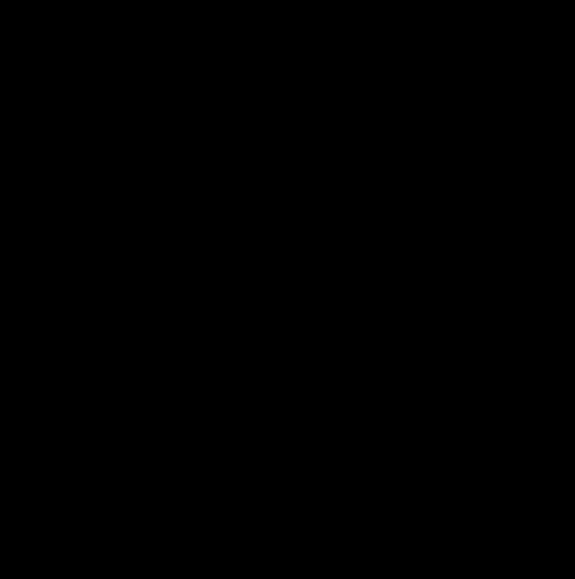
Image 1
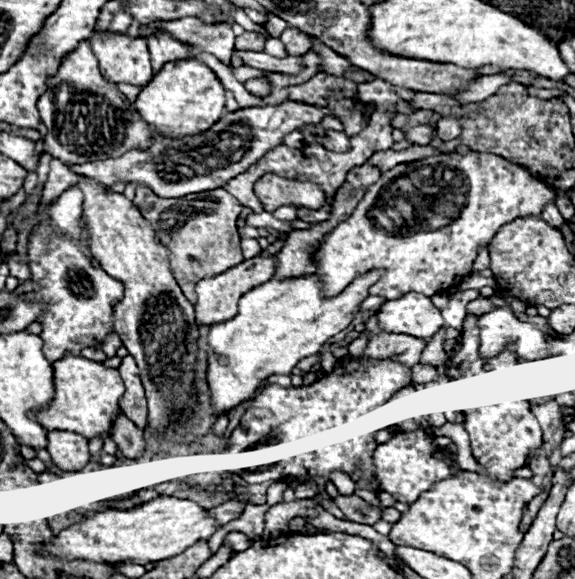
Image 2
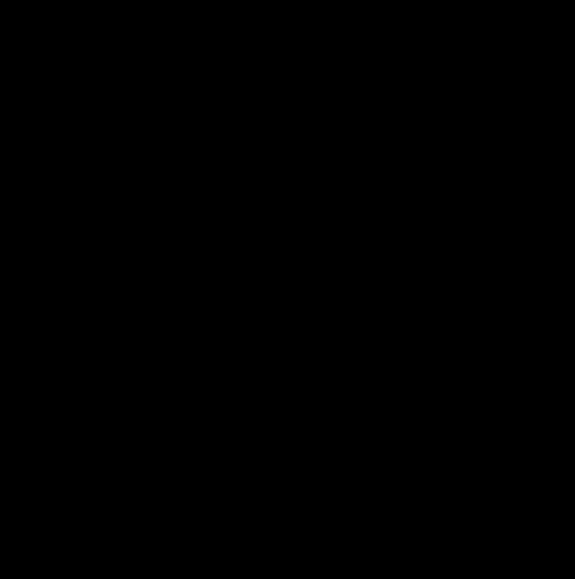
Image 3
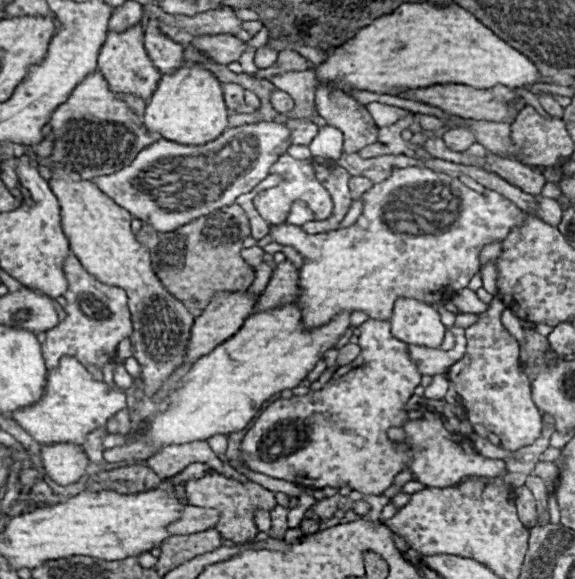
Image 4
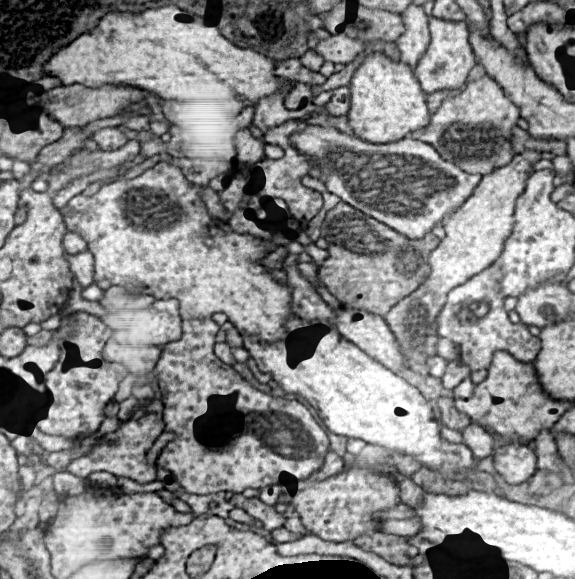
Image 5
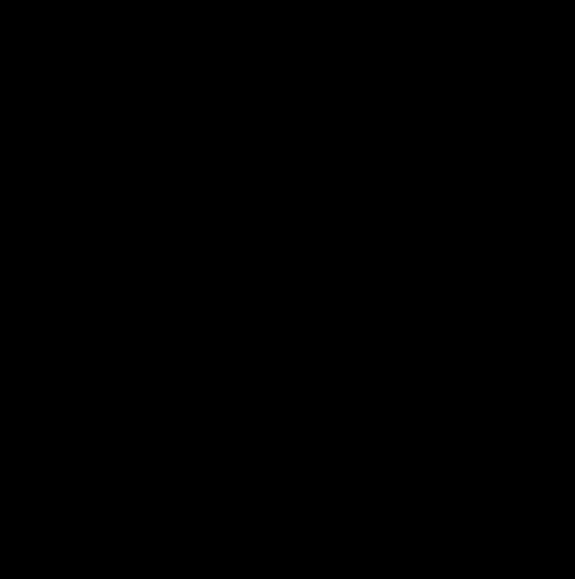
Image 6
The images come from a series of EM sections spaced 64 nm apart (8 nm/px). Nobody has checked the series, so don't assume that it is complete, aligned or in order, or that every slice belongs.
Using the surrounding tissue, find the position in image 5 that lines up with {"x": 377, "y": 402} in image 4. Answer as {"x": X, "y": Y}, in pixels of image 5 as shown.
{"x": 197, "y": 402}

